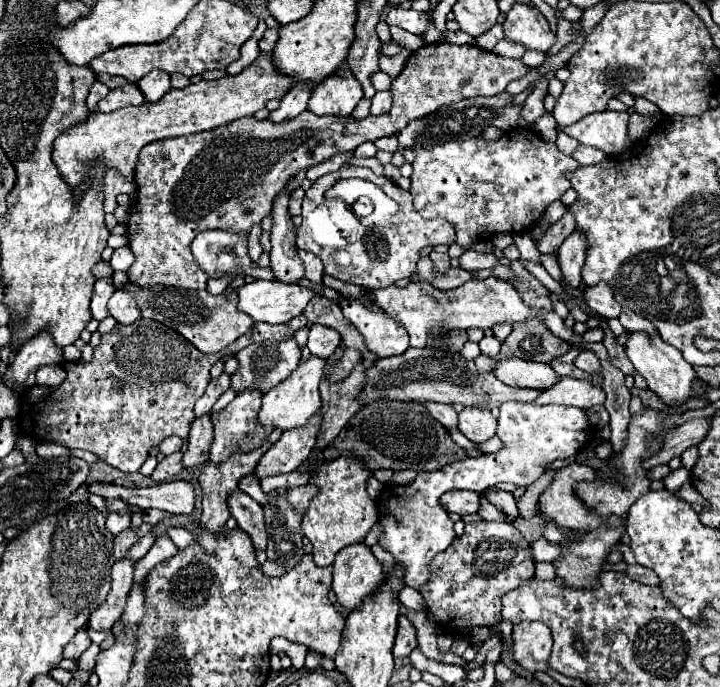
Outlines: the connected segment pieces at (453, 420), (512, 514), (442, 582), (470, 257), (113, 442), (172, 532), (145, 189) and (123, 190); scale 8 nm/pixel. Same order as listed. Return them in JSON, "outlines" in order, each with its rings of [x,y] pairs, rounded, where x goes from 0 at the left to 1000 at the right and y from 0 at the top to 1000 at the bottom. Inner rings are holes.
{"outlines":[[[[590,585],[588,588],[599,606],[604,611],[610,611],[621,626],[629,626],[635,623],[635,600],[629,597],[629,591],[621,591],[621,588],[604,588],[604,585]]],[[[679,713],[679,716],[674,716],[674,722],[679,725],[679,731],[685,731],[685,734],[690,737],[690,742],[693,742],[696,748],[701,748],[701,754],[704,754],[707,760],[715,760],[718,754],[724,754],[713,719],[707,719],[707,716],[685,716],[685,713]]],[[[651,760],[643,780],[599,815],[599,841],[582,859],[607,905],[626,914],[685,911],[696,902],[696,868],[743,836],[735,789],[707,760]]],[[[649,364],[649,367],[643,367],[643,370],[638,373],[638,384],[640,384],[646,393],[651,393],[651,396],[657,396],[657,393],[671,393],[671,390],[682,393],[682,390],[690,387],[690,381],[693,381],[693,378],[690,378],[685,370],[665,370],[665,367],[660,367],[660,364]]],[[[413,460],[410,466],[404,466],[404,472],[354,472],[354,483],[335,489],[332,495],[326,495],[326,501],[321,501],[321,507],[310,507],[310,512],[301,512],[293,518],[276,512],[265,498],[257,498],[257,492],[249,489],[243,480],[215,466],[193,463],[188,472],[179,472],[179,475],[160,472],[154,483],[140,489],[140,501],[132,507],[129,524],[124,530],[113,530],[113,527],[88,530],[93,541],[93,553],[85,562],[79,565],[49,562],[35,568],[26,576],[26,585],[29,585],[29,597],[24,606],[26,623],[35,635],[43,635],[49,640],[74,640],[76,646],[85,646],[93,652],[124,655],[138,670],[149,672],[157,681],[165,681],[168,687],[176,687],[176,690],[193,687],[207,655],[224,646],[226,638],[240,632],[249,638],[260,638],[265,626],[265,611],[271,611],[268,591],[282,576],[290,559],[290,536],[301,524],[307,524],[313,515],[329,515],[332,509],[338,509],[351,498],[404,492],[407,483],[424,472],[426,472],[424,460]]],[[[235,769],[232,771],[232,777],[235,777],[235,783],[240,786],[240,792],[251,801],[251,798],[257,798],[257,795],[263,795],[271,783],[268,783],[268,777],[263,774],[263,771],[257,771],[257,769]]],[[[604,61],[576,73],[557,108],[546,114],[540,130],[546,154],[532,169],[510,169],[493,178],[479,169],[440,169],[424,160],[390,180],[346,169],[310,186],[204,210],[193,224],[188,247],[193,285],[190,297],[182,300],[176,323],[179,361],[188,370],[179,408],[193,416],[229,413],[286,421],[289,402],[271,381],[264,361],[276,338],[313,335],[343,341],[376,311],[379,288],[418,245],[438,242],[463,224],[493,218],[501,207],[546,198],[565,178],[588,172],[629,146],[690,140],[707,119],[732,111],[735,102],[721,84],[690,82],[665,67]]],[[[149,247],[143,256],[143,300],[146,309],[160,309],[163,303],[163,282],[179,282],[185,277],[185,265],[165,256],[160,247]]]]}

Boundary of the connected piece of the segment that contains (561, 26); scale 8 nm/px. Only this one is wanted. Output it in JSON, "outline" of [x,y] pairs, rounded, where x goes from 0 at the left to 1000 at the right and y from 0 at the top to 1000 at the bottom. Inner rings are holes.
{"outline":[[[769,12],[771,25],[774,28],[774,48],[772,48],[772,61],[765,70],[765,73],[760,77],[758,82],[768,82],[775,77],[781,68],[786,67],[790,63],[790,49],[793,48],[793,32],[788,32],[782,29],[779,23],[779,16]]]}

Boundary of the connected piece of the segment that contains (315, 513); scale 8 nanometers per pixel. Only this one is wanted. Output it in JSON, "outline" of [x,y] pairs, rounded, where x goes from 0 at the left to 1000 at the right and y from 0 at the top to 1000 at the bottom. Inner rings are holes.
{"outline":[[[471,664],[460,672],[446,672],[438,681],[435,705],[440,705],[446,716],[432,728],[426,745],[421,748],[418,771],[435,792],[435,815],[440,824],[460,824],[474,798],[501,792],[524,760],[524,737],[507,713],[513,690],[515,684],[504,681],[504,675],[490,664]]]}

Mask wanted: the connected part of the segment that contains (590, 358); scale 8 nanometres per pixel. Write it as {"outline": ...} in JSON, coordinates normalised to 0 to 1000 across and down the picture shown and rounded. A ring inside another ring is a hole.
{"outline":[[[807,509],[807,515],[799,521],[799,533],[813,541],[835,541],[835,524],[824,509]]]}

